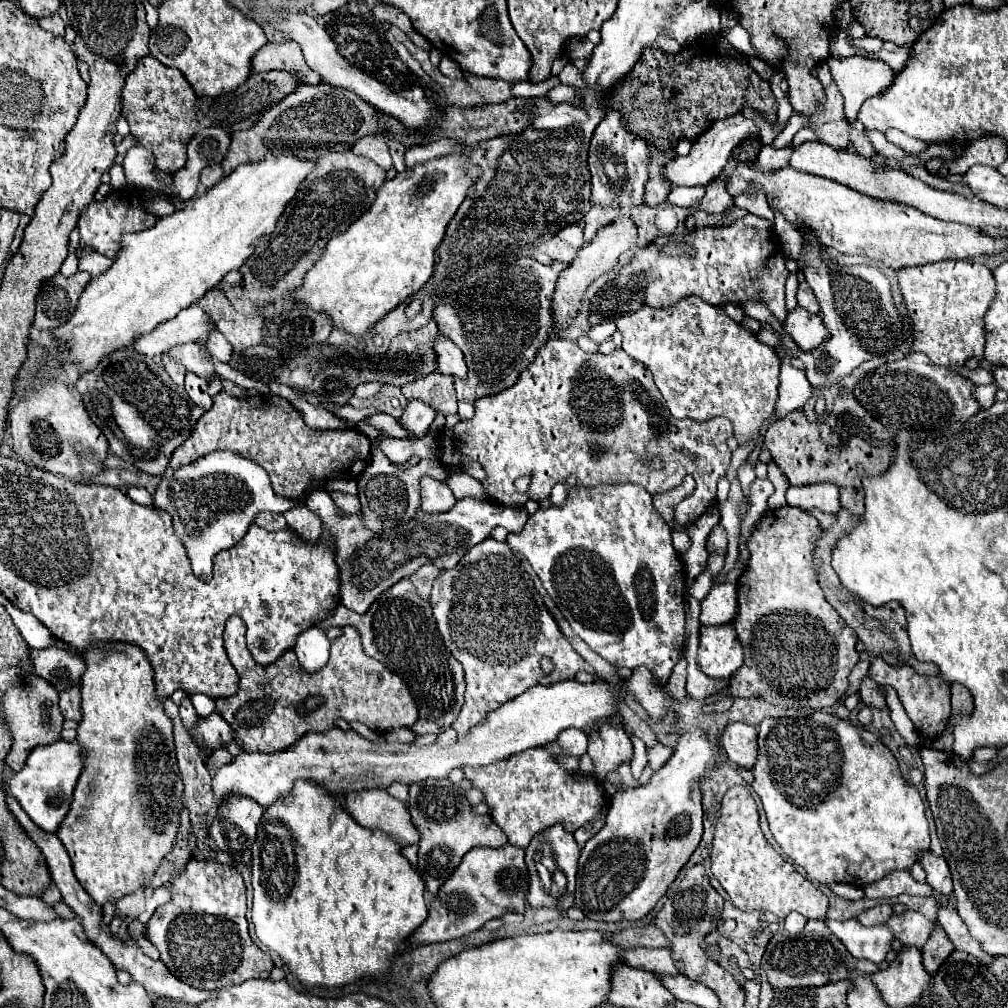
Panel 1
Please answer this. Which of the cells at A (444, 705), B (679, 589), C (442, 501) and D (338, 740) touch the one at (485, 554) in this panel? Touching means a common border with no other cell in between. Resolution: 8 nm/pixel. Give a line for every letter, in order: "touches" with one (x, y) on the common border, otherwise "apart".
A: touches (452, 655)
B: touches (511, 547)
C: apart
D: touches (511, 699)

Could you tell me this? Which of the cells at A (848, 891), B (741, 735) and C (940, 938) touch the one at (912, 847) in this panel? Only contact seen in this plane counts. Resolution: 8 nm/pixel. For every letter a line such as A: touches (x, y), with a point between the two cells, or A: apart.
A: touches (846, 883)
B: touches (757, 749)
C: apart

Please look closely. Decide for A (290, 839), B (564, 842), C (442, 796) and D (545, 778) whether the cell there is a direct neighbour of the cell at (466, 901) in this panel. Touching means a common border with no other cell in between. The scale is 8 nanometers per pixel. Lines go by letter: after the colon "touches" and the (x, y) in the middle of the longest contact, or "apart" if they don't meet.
A: touches (417, 927)
B: touches (528, 876)
C: touches (461, 861)
D: touches (516, 845)

